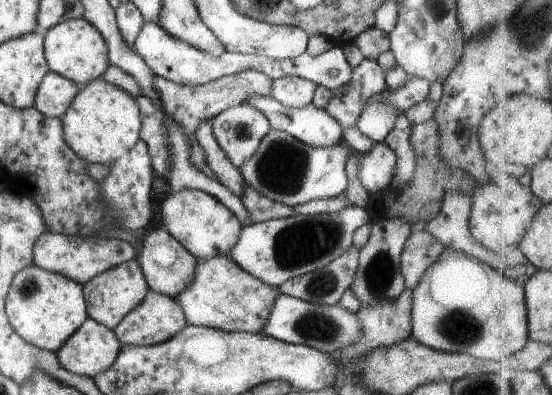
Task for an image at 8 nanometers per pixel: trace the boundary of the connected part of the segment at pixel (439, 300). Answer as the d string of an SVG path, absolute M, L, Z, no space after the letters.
M445 250L425 269L412 300L411 335L431 349L500 360L519 354L531 341L523 269L497 270L477 257Z

